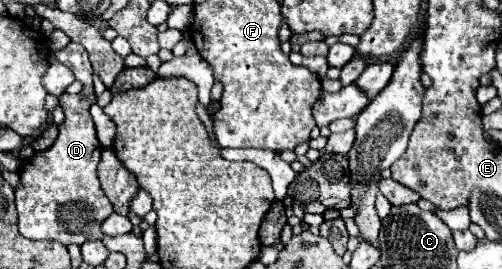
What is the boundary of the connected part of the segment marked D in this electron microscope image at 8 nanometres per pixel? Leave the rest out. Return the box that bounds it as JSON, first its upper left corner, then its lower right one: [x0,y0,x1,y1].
[16,94,114,246]

